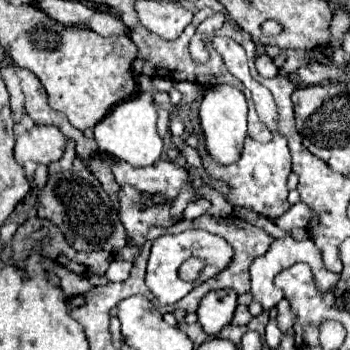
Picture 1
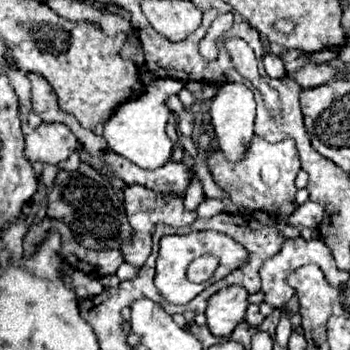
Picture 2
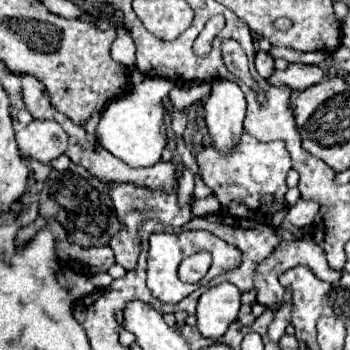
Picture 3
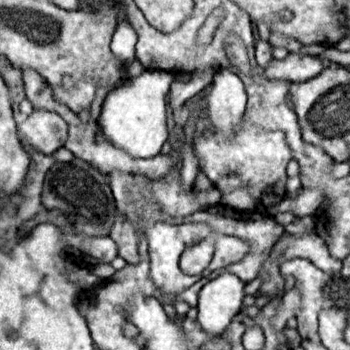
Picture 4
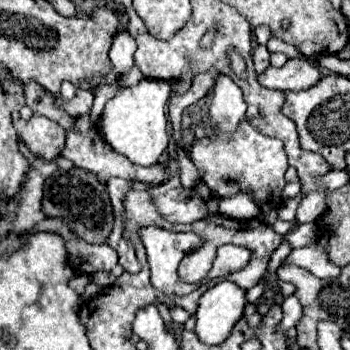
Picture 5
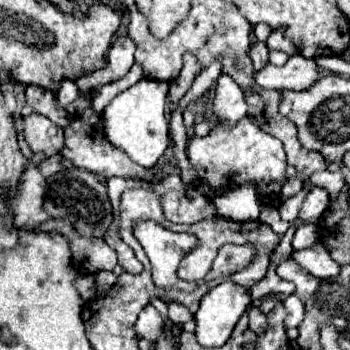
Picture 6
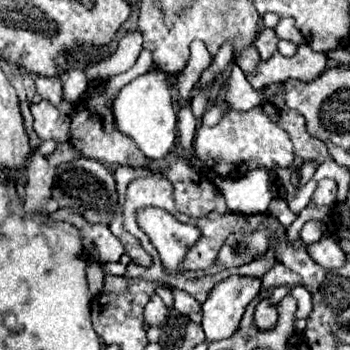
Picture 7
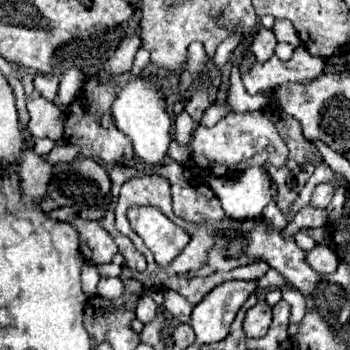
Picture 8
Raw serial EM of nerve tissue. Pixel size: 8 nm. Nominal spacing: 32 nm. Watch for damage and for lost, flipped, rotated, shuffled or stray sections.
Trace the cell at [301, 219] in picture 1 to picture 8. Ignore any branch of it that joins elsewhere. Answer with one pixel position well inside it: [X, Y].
[322, 196]

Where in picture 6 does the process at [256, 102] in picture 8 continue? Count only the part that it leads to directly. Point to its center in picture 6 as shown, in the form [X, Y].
[228, 107]

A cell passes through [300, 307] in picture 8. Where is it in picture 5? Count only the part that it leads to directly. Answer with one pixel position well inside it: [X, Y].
[292, 308]

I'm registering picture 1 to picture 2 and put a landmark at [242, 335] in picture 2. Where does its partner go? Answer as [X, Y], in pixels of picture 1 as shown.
[232, 335]

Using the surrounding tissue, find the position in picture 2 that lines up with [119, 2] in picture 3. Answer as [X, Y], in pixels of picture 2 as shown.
[127, 3]

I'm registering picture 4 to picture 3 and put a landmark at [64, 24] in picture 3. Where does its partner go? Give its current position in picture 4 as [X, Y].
[65, 16]

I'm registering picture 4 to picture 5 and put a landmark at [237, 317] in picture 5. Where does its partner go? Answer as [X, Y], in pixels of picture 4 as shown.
[238, 309]

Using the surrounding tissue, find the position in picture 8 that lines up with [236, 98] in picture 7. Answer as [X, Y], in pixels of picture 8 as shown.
[233, 102]

